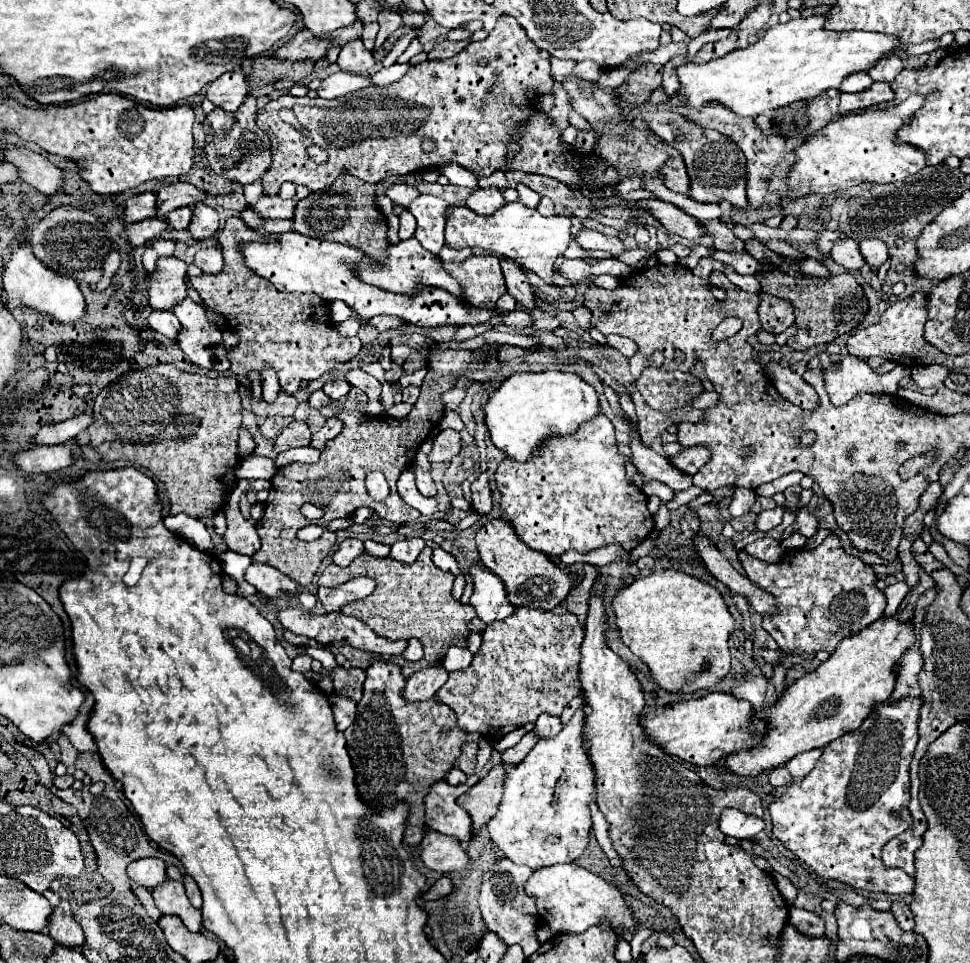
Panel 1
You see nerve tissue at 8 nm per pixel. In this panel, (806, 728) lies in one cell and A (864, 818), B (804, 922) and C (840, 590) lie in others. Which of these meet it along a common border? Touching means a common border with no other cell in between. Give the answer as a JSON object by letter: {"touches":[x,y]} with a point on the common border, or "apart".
{"A":{"touches":[859,725]},"B":"apart","C":{"touches":[854,632]}}

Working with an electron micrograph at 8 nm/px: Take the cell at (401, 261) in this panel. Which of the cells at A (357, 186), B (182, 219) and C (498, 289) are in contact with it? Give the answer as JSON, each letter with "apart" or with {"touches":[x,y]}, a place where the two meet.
{"A":{"touches":[387,255]},"B":"apart","C":{"touches":[454,279]}}

